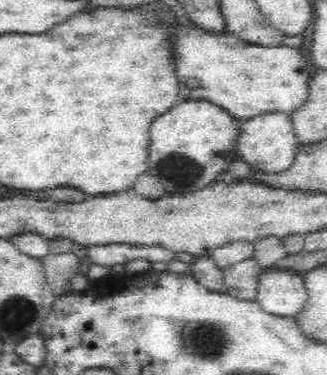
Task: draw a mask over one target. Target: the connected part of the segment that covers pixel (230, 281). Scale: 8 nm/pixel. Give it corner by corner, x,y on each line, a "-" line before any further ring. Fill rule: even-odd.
247,258
222,269
224,291
231,297
253,300
258,277
262,269
251,258

